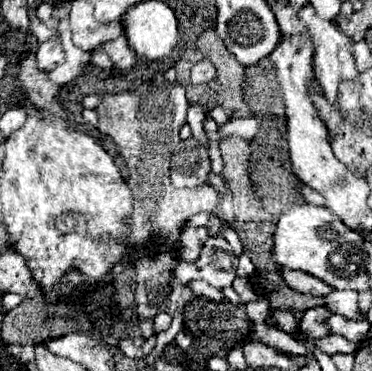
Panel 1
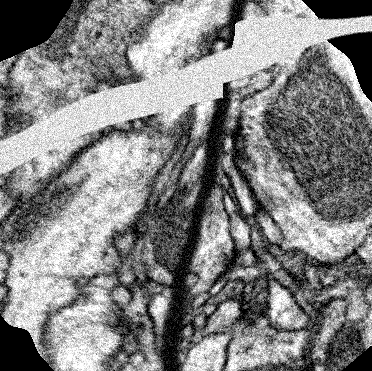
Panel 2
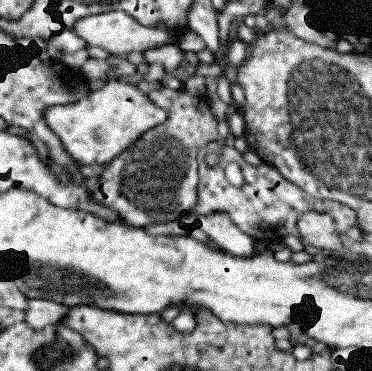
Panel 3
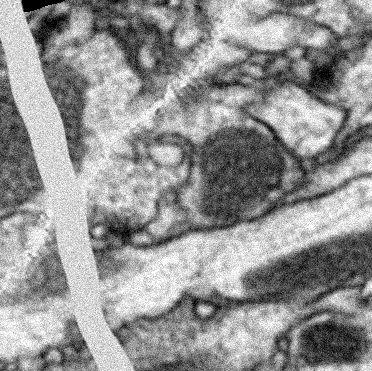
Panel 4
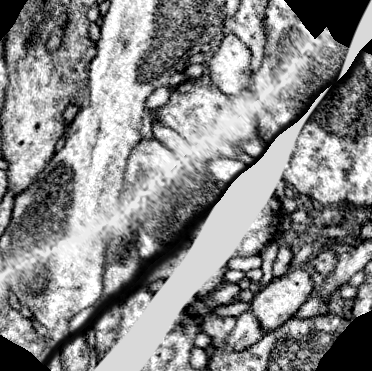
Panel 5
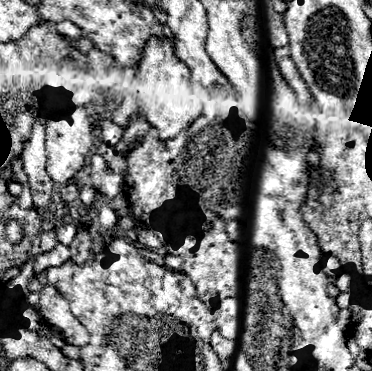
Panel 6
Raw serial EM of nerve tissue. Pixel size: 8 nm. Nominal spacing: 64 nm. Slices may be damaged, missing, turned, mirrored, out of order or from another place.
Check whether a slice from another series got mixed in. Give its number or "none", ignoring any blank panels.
1

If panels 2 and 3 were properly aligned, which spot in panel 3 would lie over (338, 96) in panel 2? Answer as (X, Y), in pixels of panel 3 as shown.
(369, 152)

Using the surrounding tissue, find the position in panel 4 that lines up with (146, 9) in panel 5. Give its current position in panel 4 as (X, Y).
(46, 315)

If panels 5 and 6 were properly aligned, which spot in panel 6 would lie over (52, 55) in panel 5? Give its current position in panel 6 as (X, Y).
(361, 222)

